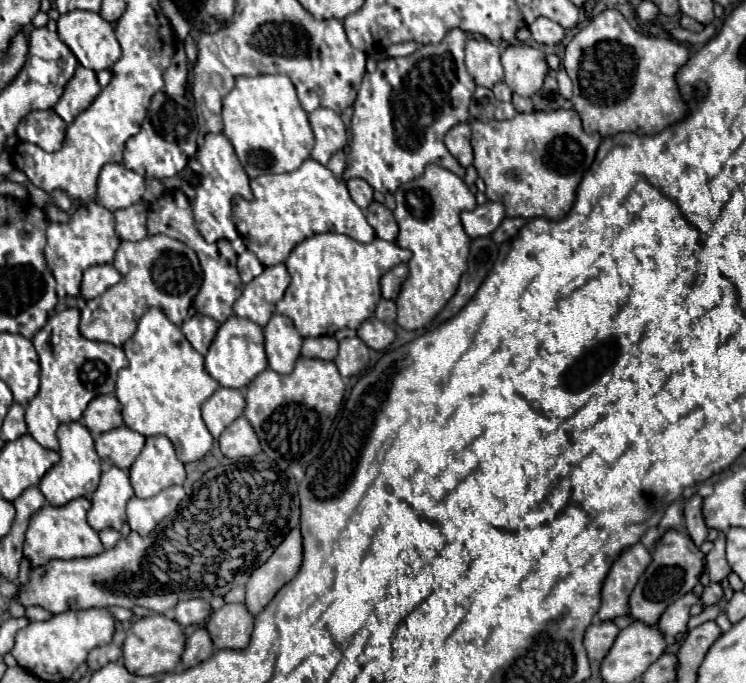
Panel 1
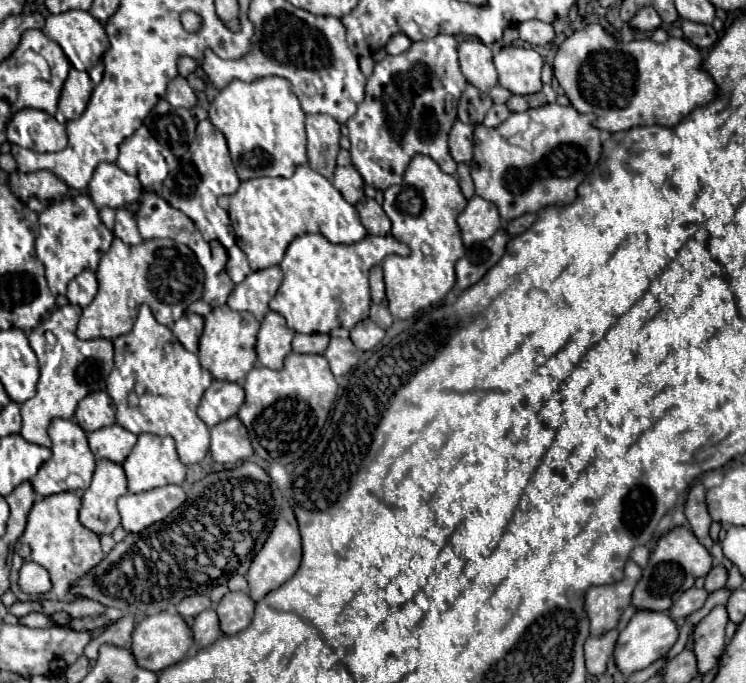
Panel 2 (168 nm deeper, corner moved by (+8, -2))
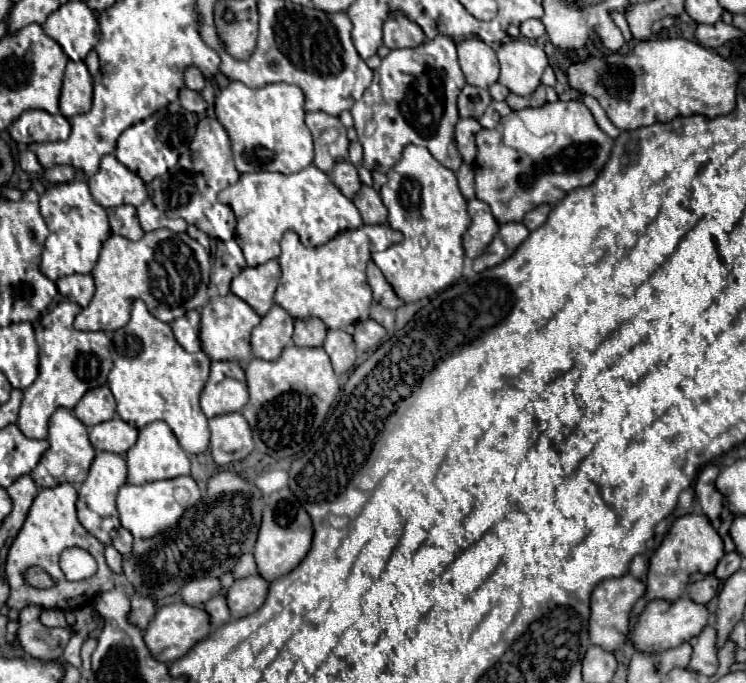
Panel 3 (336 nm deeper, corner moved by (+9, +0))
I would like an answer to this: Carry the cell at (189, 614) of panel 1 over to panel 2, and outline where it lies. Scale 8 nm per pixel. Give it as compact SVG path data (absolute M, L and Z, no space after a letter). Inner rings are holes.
M190 595L190 597L184 597L178 605L176 605L176 611L182 615L182 617L196 617L200 611L212 607L212 601L208 595Z

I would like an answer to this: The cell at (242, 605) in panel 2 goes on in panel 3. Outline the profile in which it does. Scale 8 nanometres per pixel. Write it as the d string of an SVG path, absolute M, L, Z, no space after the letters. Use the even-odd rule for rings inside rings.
M251 575L235 581L227 591L227 605L231 617L241 619L255 613L267 597L267 587L269 583L259 575Z

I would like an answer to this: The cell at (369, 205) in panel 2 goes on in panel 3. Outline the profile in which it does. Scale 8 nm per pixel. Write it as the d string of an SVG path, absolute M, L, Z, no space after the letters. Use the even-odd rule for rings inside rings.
M363 185L359 189L359 193L353 197L353 203L363 217L363 223L367 223L367 225L385 225L387 223L387 209L381 201L381 195L373 187Z

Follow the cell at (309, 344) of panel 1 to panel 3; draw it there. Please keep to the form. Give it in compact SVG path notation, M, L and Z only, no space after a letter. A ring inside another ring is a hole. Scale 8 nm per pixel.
M297 319L293 343L297 347L321 347L327 335L327 327L319 319Z

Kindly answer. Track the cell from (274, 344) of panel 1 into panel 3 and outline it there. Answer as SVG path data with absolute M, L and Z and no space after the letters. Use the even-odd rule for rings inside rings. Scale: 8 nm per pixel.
M273 305L261 323L251 333L253 355L265 361L275 361L289 345L295 319L279 305Z

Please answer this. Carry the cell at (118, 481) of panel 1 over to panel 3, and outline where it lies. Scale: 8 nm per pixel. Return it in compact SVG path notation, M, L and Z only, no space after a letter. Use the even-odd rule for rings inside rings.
M99 451L93 459L93 465L91 465L91 471L89 471L87 479L79 487L79 501L77 501L79 523L91 535L95 535L103 545L109 545L111 539L115 537L117 529L119 529L119 515L117 515L117 509L115 509L115 497L117 497L117 491L125 485L125 481L127 481L125 457L121 457L117 453Z

